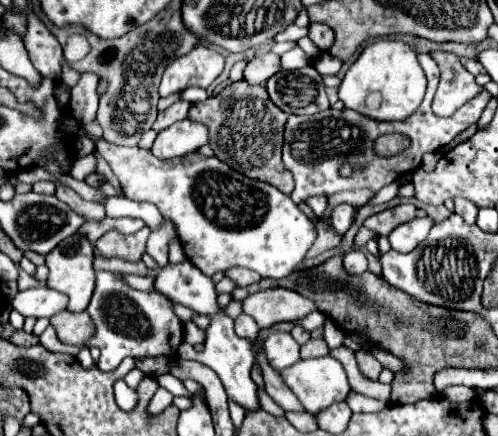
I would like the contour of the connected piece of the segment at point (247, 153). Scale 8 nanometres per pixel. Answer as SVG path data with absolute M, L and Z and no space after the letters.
M246 80L232 82L218 96L192 104L190 120L208 128L208 144L214 150L214 156L226 162L230 168L248 178L268 182L286 194L292 192L292 174L282 164L284 126L288 122L288 114L268 98L266 84L252 86Z

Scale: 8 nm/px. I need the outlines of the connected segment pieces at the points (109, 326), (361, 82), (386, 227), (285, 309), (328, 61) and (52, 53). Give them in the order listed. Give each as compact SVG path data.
M96 272L96 290L88 304L88 312L96 324L96 334L86 342L86 346L100 348L102 356L98 360L98 368L104 372L114 370L124 356L164 356L168 360L176 360L174 356L184 342L182 320L174 314L174 306L168 298L160 296L158 292L140 292L128 288L122 278L112 272Z
M378 40L368 44L358 60L346 70L338 88L338 96L346 108L380 122L406 120L422 104L426 92L426 76L416 60L416 52L396 40Z
M400 204L400 206L394 206L394 208L388 208L380 214L374 214L370 218L366 218L364 226L374 230L378 236L388 236L396 226L404 224L404 222L410 222L418 216L426 216L426 212L414 204Z
M268 288L242 300L242 312L252 316L260 328L268 328L276 322L296 320L314 310L316 306L312 300L288 288Z
M320 52L314 60L314 68L320 74L336 74L342 68L342 60L334 58L334 56L328 56L328 52Z
M32 12L28 14L28 36L24 36L24 46L28 50L28 56L34 68L44 78L58 82L62 76L62 64L64 64L62 46Z

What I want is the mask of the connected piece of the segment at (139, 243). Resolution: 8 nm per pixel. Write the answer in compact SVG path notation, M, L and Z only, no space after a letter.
M142 228L132 236L124 236L112 230L112 232L106 232L96 242L96 250L102 258L122 258L128 262L138 262L144 254L148 234L150 234L150 228Z

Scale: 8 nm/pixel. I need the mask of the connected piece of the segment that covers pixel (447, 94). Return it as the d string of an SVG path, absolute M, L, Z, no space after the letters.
M430 52L430 54L434 56L442 72L432 109L436 115L450 116L476 96L476 92L480 92L482 86L474 82L474 76L462 66L456 54L448 54L448 52Z

